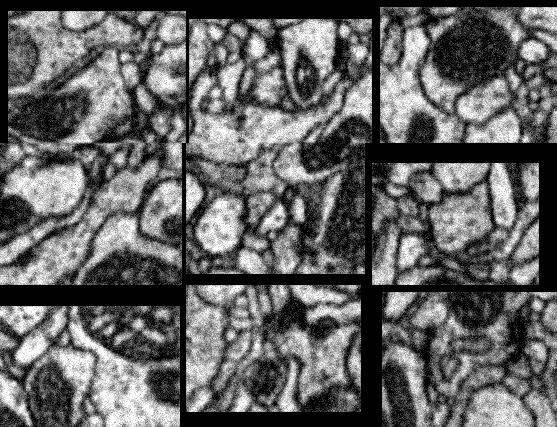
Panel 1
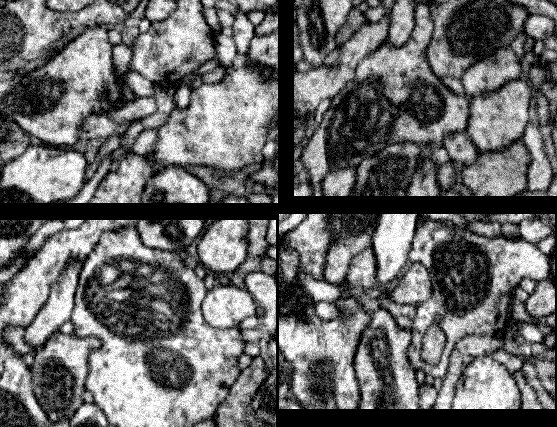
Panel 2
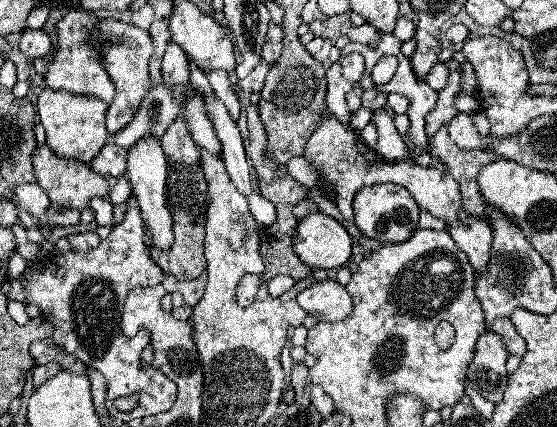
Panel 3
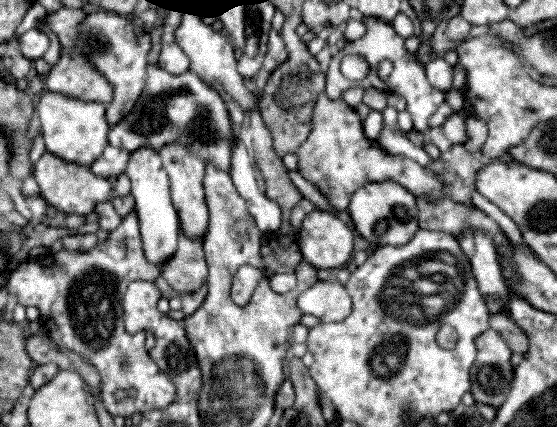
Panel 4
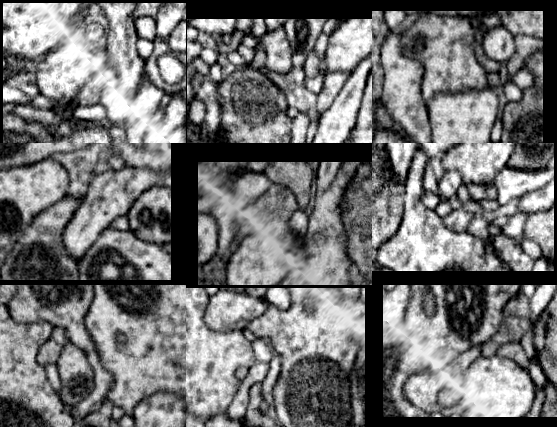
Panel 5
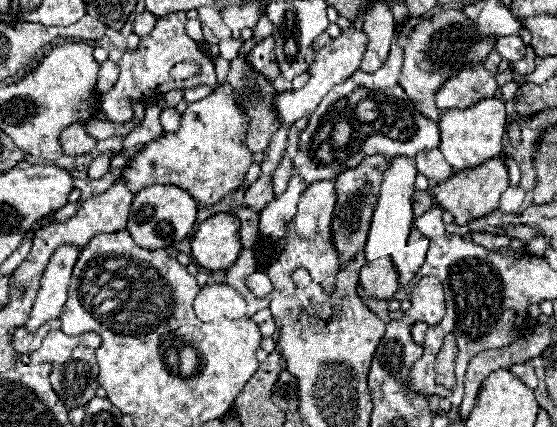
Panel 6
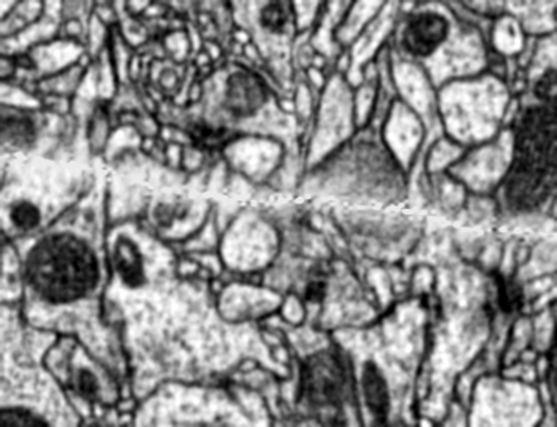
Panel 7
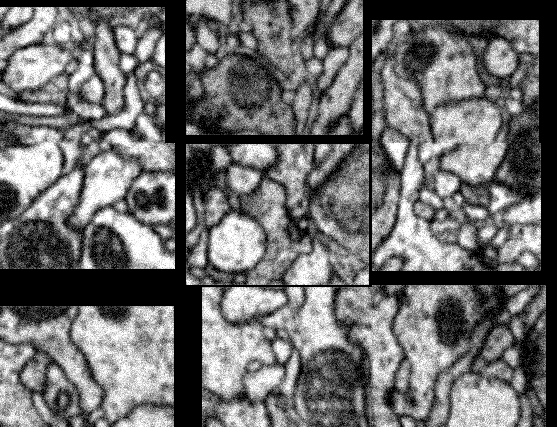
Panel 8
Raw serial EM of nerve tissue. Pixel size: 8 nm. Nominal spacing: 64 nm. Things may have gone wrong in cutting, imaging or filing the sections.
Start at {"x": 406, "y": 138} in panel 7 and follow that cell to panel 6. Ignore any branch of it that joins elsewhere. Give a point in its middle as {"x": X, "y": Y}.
{"x": 392, "y": 220}

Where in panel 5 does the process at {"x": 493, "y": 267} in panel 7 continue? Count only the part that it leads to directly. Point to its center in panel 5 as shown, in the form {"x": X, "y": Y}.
{"x": 479, "y": 227}

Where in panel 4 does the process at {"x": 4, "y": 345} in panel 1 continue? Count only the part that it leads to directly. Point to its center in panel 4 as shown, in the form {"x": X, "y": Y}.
{"x": 515, "y": 340}

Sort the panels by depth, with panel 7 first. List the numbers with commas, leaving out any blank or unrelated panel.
7, 8, 5, 3, 4, 6, 2, 1

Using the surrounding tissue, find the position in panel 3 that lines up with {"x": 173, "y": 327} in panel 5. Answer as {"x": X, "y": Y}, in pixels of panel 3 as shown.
{"x": 389, "y": 321}

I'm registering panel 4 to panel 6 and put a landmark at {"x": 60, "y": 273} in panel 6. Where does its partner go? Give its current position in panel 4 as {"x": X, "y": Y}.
{"x": 484, "y": 270}

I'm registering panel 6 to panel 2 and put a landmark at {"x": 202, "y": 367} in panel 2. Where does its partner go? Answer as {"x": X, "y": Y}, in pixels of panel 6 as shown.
{"x": 217, "y": 358}

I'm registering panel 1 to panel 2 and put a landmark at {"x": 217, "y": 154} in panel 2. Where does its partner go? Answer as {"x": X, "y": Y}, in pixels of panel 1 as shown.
{"x": 212, "y": 154}

